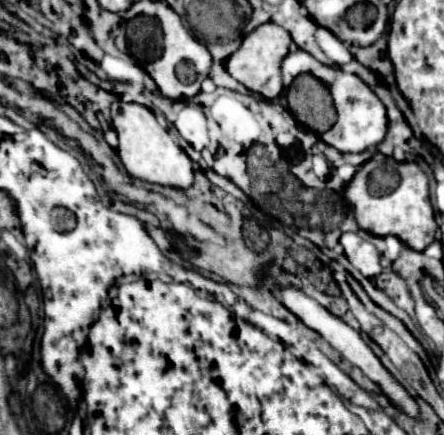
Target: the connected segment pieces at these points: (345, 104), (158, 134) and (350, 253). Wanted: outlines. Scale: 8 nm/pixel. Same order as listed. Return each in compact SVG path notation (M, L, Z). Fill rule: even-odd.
M297 49L293 53L289 53L283 63L281 63L281 75L283 75L283 87L289 87L291 81L301 75L301 73L311 73L315 77L319 77L331 91L333 101L335 101L335 109L337 109L337 123L321 135L321 139L335 147L341 153L361 153L367 149L375 149L385 133L387 133L387 113L385 113L385 105L379 101L379 97L353 73L345 73L339 67L329 67L319 63L313 55Z
M117 101L111 107L111 119L113 119L113 129L119 135L117 153L131 177L149 181L149 183L157 183L157 185L165 185L165 187L175 187L175 189L187 189L193 185L193 173L195 173L193 161L171 139L167 129L163 129L157 123L155 115L147 107L143 107L139 103Z
M343 233L339 243L343 245L345 255L351 261L351 265L355 269L359 269L365 277L373 279L373 277L377 277L381 273L379 253L377 253L377 249L369 241L361 239L355 233Z

